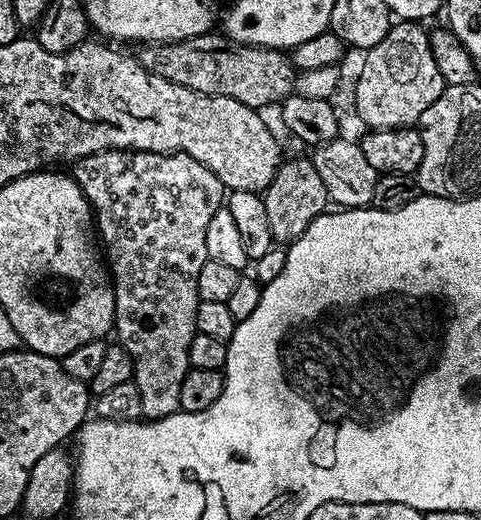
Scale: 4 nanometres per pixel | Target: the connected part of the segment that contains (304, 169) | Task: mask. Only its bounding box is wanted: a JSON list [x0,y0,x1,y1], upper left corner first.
[263,157,330,245]

